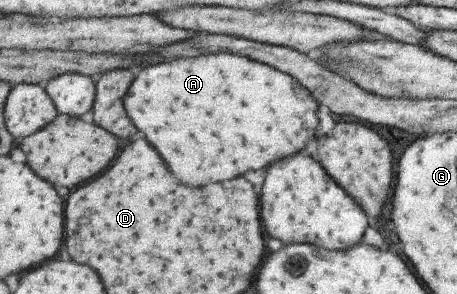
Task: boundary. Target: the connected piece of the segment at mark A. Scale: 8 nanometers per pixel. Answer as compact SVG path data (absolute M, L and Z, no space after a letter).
M238 54L180 58L141 68L124 99L131 118L139 124L139 130L147 134L151 144L163 152L163 158L171 164L171 172L179 176L179 182L207 186L237 178L249 170L269 168L277 160L297 155L307 146L309 138L315 138L319 130L318 100L290 74Z

